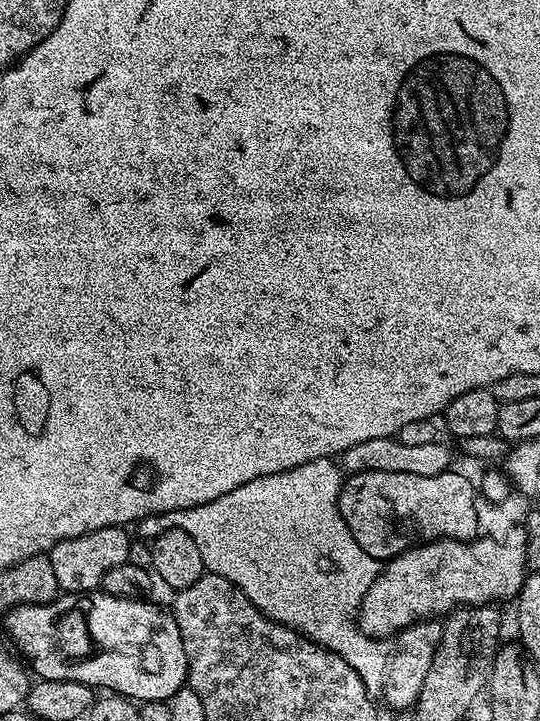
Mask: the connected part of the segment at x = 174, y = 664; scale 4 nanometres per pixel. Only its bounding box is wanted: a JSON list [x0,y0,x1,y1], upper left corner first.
[2,590,188,702]

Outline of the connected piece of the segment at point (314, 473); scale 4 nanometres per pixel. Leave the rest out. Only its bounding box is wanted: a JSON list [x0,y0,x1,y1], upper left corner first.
[138,458,390,694]

